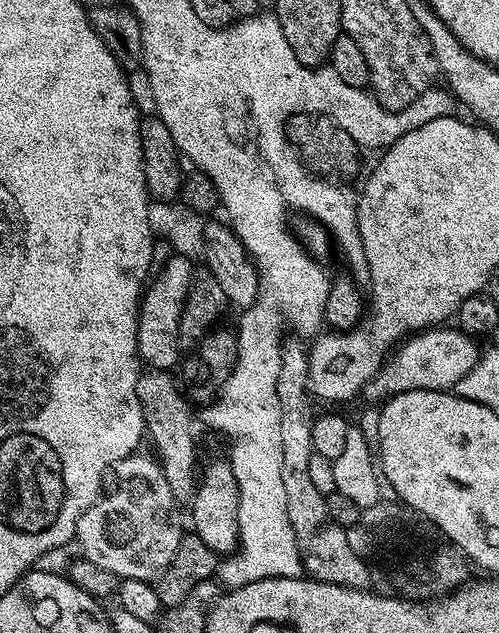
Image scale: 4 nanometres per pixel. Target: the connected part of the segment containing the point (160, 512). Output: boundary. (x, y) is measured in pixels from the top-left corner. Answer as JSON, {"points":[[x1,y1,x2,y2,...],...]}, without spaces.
{"points":[[142,454,122,460,122,484,110,496,107,494,93,503,78,522,76,543,82,546,81,554,101,569,118,575,120,580,161,579,168,565,172,565,184,534,178,516,180,504,172,497,172,489,168,489,168,477,164,477,161,462]]}

